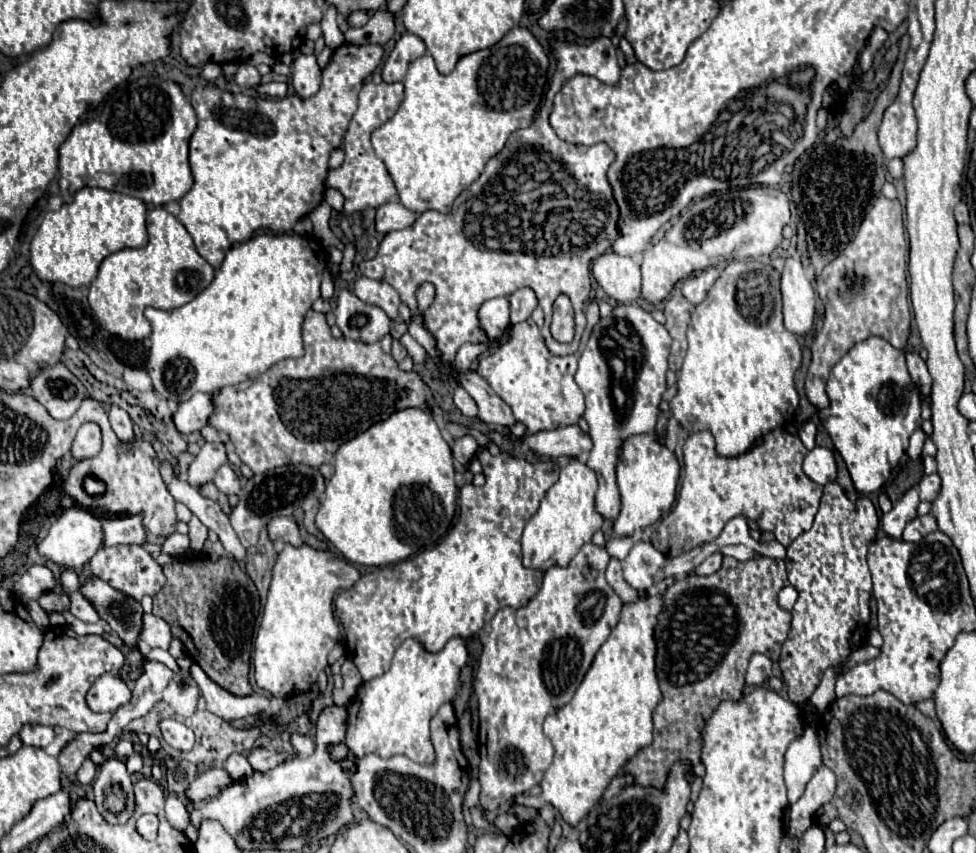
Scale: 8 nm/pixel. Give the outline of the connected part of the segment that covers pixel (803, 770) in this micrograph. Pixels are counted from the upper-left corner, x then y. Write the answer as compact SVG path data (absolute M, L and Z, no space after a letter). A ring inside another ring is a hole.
M806 728L796 736L784 756L784 780L788 788L788 800L794 802L802 796L808 780L822 766L822 754L818 736L812 728Z

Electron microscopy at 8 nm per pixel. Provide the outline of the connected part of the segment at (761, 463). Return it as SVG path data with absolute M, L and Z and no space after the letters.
M776 428L764 436L764 442L746 454L738 458L722 458L716 452L714 436L710 432L696 432L690 434L684 442L682 454L684 454L684 482L678 494L678 500L672 508L672 512L658 522L658 528L652 534L652 544L656 550L660 550L664 556L680 556L696 546L702 546L706 542L712 542L720 536L724 524L732 520L734 516L750 518L758 524L760 530L768 530L776 536L776 540L784 546L790 546L792 540L796 540L810 524L814 522L814 516L820 506L822 486L814 484L804 472L802 472L802 460L806 456L806 446L792 434L784 432L782 428Z

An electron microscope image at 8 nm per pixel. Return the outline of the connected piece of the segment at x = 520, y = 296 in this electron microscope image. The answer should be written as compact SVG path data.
M528 286L516 290L514 294L510 294L510 318L512 318L512 324L528 320L536 306L538 306L536 294Z

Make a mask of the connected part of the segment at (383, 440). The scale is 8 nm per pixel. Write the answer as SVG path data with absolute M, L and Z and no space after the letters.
M406 408L384 422L370 426L334 454L334 474L326 484L326 496L316 514L316 528L342 552L348 562L362 566L386 566L436 546L450 530L456 516L458 486L454 482L454 458L436 422L424 408Z

